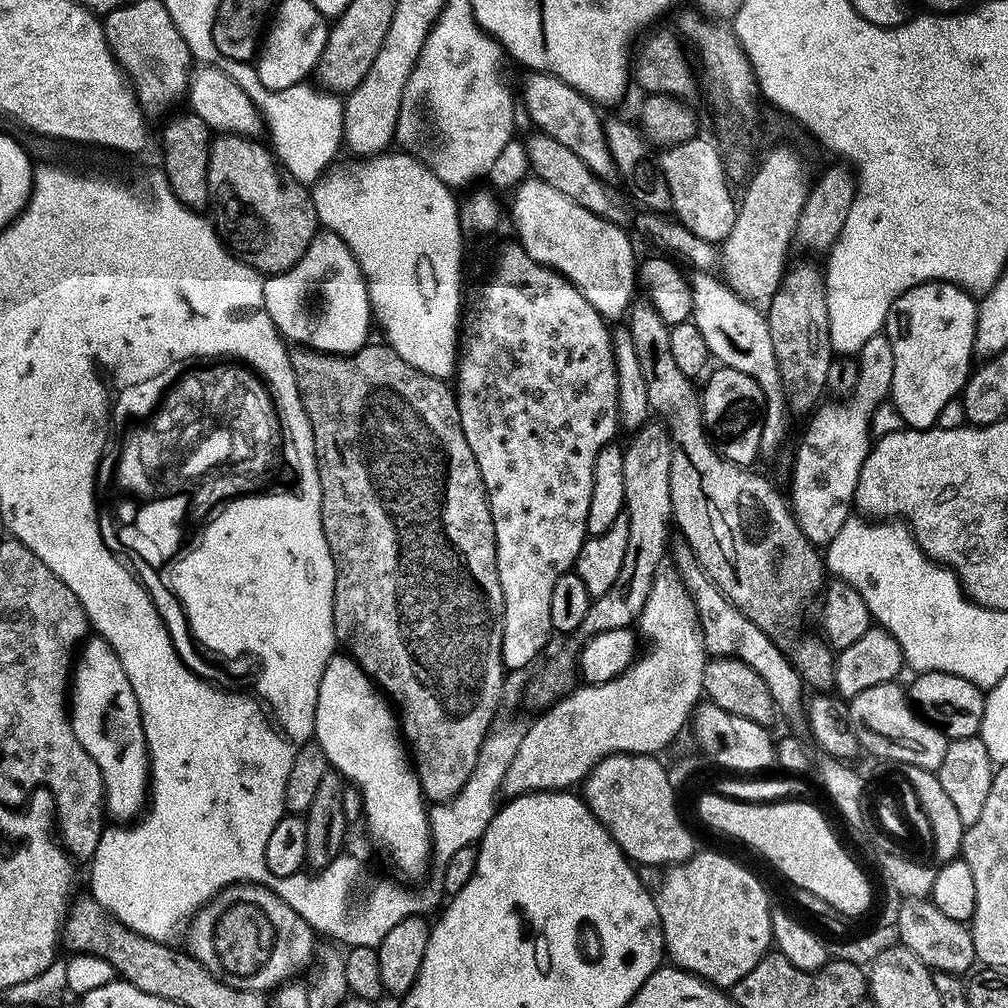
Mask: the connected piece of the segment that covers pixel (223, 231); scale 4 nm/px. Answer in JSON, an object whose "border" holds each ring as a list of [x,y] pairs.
{"border":[[[220,134],[211,141],[208,149],[208,187],[213,193],[221,192],[220,204],[224,207],[224,213],[220,216],[220,224],[218,223],[218,232],[222,237],[223,243],[226,245],[229,252],[236,259],[248,265],[250,268],[256,269],[261,274],[268,276],[277,276],[280,272],[288,272],[294,267],[301,258],[306,254],[306,250],[310,246],[310,242],[316,236],[318,231],[318,221],[315,212],[314,202],[312,201],[312,193],[309,185],[304,185],[303,179],[297,178],[293,173],[289,172],[283,164],[274,159],[273,153],[267,147],[264,148],[260,144],[255,144],[257,141],[245,136],[233,136],[231,134]]]}

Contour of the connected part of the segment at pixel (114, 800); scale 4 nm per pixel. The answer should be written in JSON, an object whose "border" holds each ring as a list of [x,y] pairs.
{"border":[[[93,635],[85,639],[78,652],[74,664],[74,675],[70,680],[70,715],[72,729],[82,742],[86,754],[98,762],[100,773],[104,779],[104,794],[106,797],[106,812],[109,817],[117,816],[117,821],[128,822],[141,815],[150,792],[150,761],[148,758],[148,743],[144,737],[144,727],[140,717],[138,698],[134,698],[134,690],[126,678],[126,670],[122,670],[122,662],[114,654],[114,650],[104,641],[103,636]]]}

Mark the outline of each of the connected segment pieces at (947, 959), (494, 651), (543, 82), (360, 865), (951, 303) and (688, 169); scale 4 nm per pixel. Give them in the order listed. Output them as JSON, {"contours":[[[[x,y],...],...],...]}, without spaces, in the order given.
{"contours":[[[[905,899],[894,923],[900,932],[900,944],[909,948],[929,970],[968,974],[977,963],[972,929],[967,923],[946,918],[931,899]]],[[[369,342],[363,348],[359,348],[356,352],[350,352],[347,356],[338,356],[330,352],[314,352],[311,348],[296,346],[289,351],[288,357],[292,363],[294,370],[294,378],[298,386],[298,394],[302,406],[308,415],[308,421],[312,427],[314,434],[314,450],[316,451],[316,465],[318,466],[318,474],[320,475],[320,485],[322,486],[322,530],[326,542],[330,546],[330,554],[334,558],[334,570],[336,571],[336,585],[334,586],[334,630],[336,631],[337,641],[346,647],[347,655],[355,660],[358,667],[372,679],[372,683],[380,689],[381,693],[394,705],[395,711],[398,713],[398,724],[402,729],[403,739],[406,741],[407,747],[410,749],[411,759],[414,761],[415,771],[418,773],[420,781],[420,791],[432,804],[447,805],[449,800],[454,799],[460,793],[462,788],[466,786],[466,782],[470,778],[470,774],[474,770],[474,766],[478,762],[478,754],[482,742],[489,734],[493,727],[492,719],[496,716],[496,711],[500,708],[500,699],[506,696],[506,669],[504,667],[504,599],[502,598],[502,586],[498,582],[498,566],[496,565],[496,539],[494,538],[494,522],[490,514],[490,506],[488,505],[488,495],[486,494],[486,486],[480,477],[478,470],[478,462],[474,458],[474,450],[470,450],[470,442],[466,442],[466,434],[460,425],[460,405],[458,403],[457,393],[454,391],[453,385],[447,380],[439,380],[430,374],[422,374],[422,370],[418,370],[414,366],[410,366],[410,362],[406,362],[401,358],[393,348],[388,347],[387,343]]],[[[534,71],[527,75],[524,80],[524,108],[536,123],[535,127],[554,138],[554,142],[562,142],[562,146],[574,150],[574,154],[578,154],[578,158],[582,158],[582,162],[586,162],[589,170],[600,180],[611,182],[618,175],[618,169],[606,142],[602,117],[596,113],[599,112],[597,105],[556,76]]],[[[351,825],[346,832],[343,848],[328,867],[317,874],[301,870],[292,875],[276,876],[273,892],[299,914],[317,935],[324,935],[324,938],[335,940],[348,948],[366,946],[377,949],[383,940],[380,936],[380,908],[373,903],[363,914],[350,915],[349,904],[352,886],[363,874],[366,860],[370,856],[370,846],[372,844],[365,827]]],[[[925,282],[892,303],[883,331],[894,350],[890,404],[909,428],[931,428],[940,411],[959,397],[973,371],[977,301],[957,284]]],[[[703,138],[673,144],[661,152],[664,153],[658,157],[658,165],[668,183],[672,199],[670,208],[673,213],[676,211],[675,219],[698,234],[698,238],[706,238],[706,242],[719,245],[730,234],[738,211],[737,197],[732,197],[728,189],[730,177],[722,152]]]]}

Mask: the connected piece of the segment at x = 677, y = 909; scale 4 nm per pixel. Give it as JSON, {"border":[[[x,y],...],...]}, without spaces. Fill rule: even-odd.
{"border":[[[693,852],[688,860],[673,864],[667,869],[660,893],[655,893],[656,909],[660,915],[660,929],[664,935],[664,950],[667,959],[675,967],[683,968],[708,981],[721,990],[730,990],[763,956],[769,955],[773,947],[772,913],[773,905],[768,905],[768,892],[760,885],[760,880],[748,868],[743,868],[736,860],[723,856],[720,852]]]}

